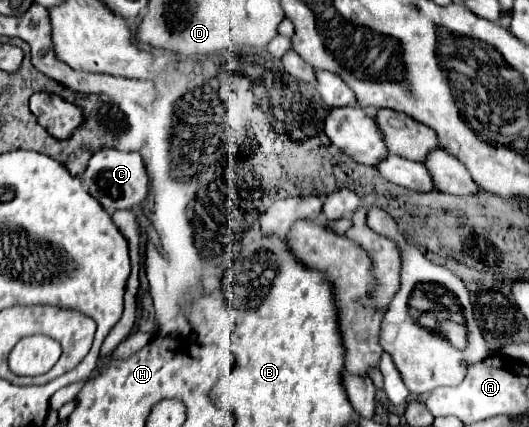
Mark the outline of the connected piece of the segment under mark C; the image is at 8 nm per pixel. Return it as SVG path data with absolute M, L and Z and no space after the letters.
M100 149L92 155L86 171L82 173L82 181L88 187L88 193L104 207L104 209L130 209L140 205L148 195L148 173L138 153L116 151L116 149Z

